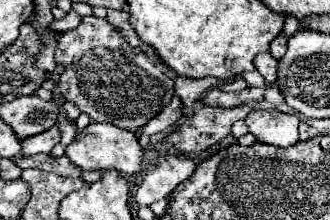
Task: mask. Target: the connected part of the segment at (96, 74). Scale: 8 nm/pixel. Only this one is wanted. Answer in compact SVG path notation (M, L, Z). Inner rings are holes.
M85 16L83 22L59 38L57 64L65 66L59 78L61 96L75 102L95 122L109 122L119 128L139 130L157 116L173 98L173 78L113 30L105 18Z

